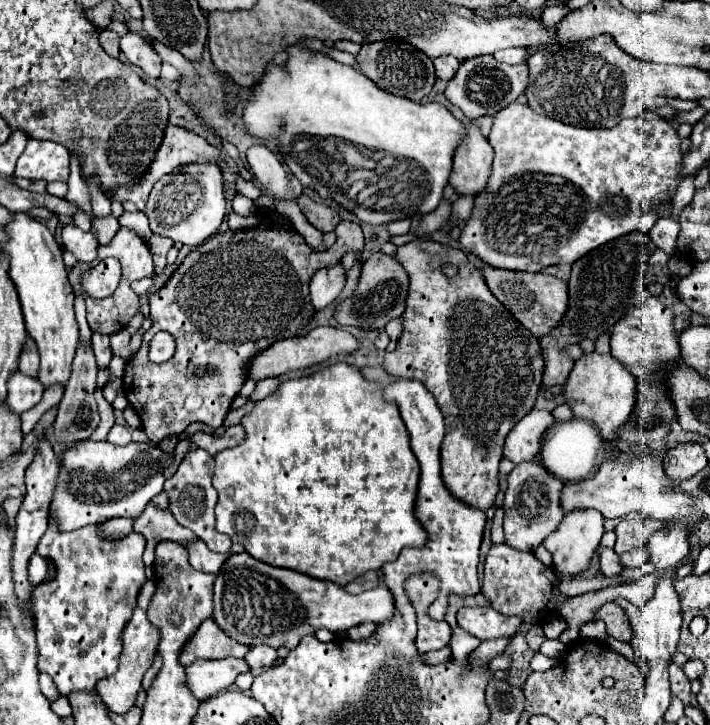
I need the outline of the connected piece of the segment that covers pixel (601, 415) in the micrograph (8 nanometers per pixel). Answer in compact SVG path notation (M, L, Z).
M591 352L591 354L581 356L575 362L575 366L573 366L573 370L565 382L563 394L565 394L565 400L577 418L593 422L599 428L603 438L615 440L619 430L623 428L621 424L627 424L627 420L631 418L631 412L635 412L637 380L611 354Z

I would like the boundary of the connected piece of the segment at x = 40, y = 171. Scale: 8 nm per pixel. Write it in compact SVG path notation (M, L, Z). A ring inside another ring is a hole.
M29 138L17 160L15 178L66 182L70 174L70 153L61 144Z

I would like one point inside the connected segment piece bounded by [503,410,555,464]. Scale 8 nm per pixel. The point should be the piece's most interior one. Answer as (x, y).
(523, 442)

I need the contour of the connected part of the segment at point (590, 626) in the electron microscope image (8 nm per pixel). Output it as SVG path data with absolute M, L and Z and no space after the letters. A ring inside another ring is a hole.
M587 622L587 624L583 624L581 626L581 636L585 640L595 640L595 642L605 642L609 638L603 622Z

